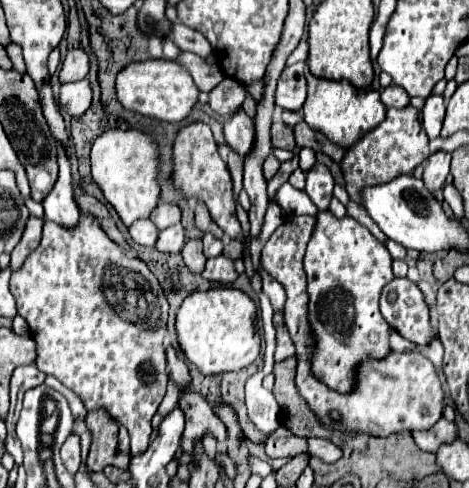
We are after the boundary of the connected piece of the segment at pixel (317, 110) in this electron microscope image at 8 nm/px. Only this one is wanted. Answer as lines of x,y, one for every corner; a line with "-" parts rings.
307,70
307,86
309,86
309,96
307,96
307,102
303,104
305,122
319,132
321,132
321,126
329,126
327,130
323,128
323,134
331,142
339,144
341,148
349,148
357,138
373,130
375,126
379,126
385,118
383,102
377,90
371,90
371,88
361,90
347,80
315,78
309,70

